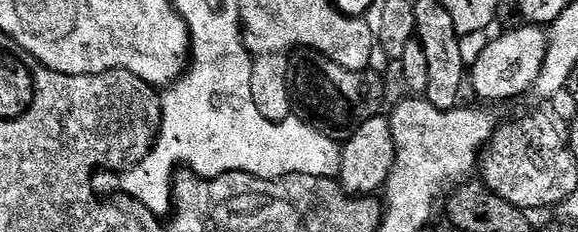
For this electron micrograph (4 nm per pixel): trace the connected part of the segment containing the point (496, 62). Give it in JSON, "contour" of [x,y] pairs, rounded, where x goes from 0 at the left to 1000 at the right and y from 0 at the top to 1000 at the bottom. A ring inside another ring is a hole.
{"contour":[[[907,112],[894,121],[889,138],[874,138],[862,172],[853,172],[825,241],[825,263],[815,276],[815,362],[825,392],[825,414],[832,431],[881,431],[886,414],[901,414],[913,379],[920,384],[936,319],[941,284],[943,211],[946,203],[946,155],[934,116]]]}

